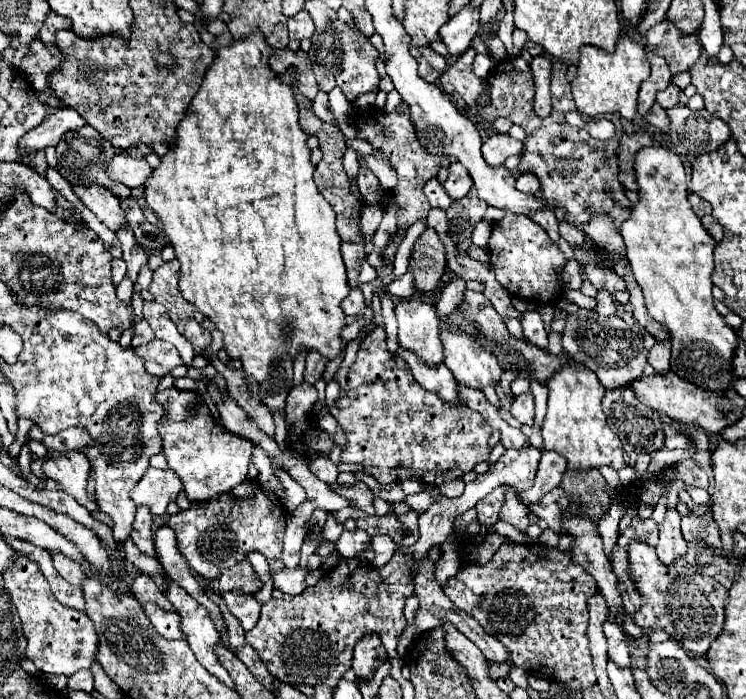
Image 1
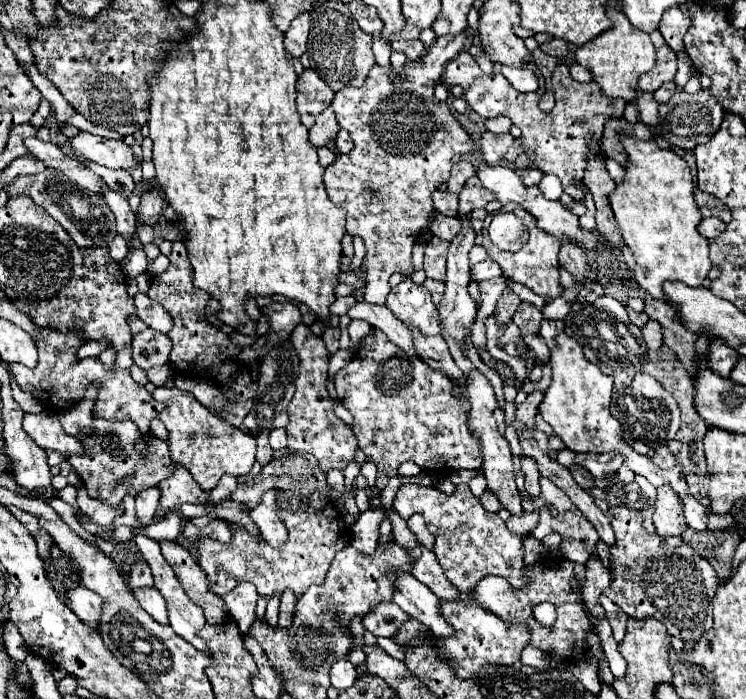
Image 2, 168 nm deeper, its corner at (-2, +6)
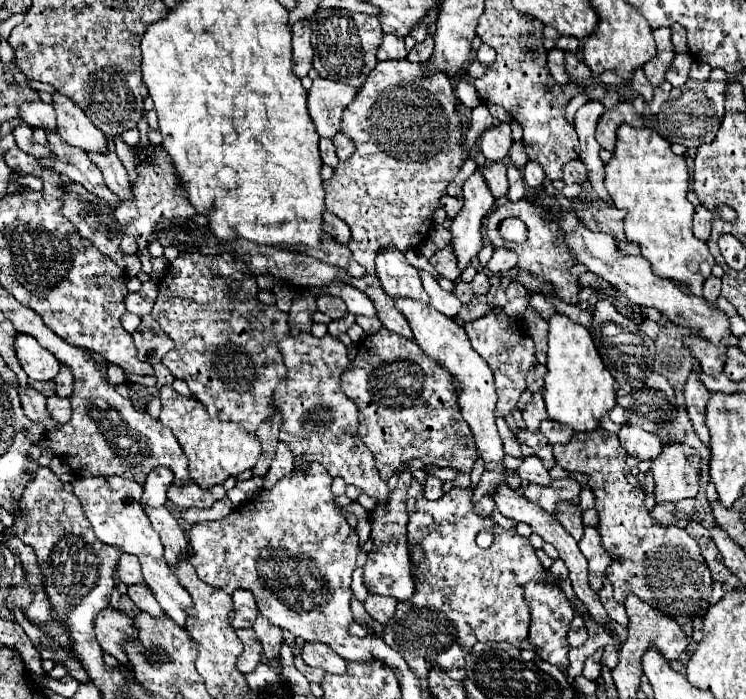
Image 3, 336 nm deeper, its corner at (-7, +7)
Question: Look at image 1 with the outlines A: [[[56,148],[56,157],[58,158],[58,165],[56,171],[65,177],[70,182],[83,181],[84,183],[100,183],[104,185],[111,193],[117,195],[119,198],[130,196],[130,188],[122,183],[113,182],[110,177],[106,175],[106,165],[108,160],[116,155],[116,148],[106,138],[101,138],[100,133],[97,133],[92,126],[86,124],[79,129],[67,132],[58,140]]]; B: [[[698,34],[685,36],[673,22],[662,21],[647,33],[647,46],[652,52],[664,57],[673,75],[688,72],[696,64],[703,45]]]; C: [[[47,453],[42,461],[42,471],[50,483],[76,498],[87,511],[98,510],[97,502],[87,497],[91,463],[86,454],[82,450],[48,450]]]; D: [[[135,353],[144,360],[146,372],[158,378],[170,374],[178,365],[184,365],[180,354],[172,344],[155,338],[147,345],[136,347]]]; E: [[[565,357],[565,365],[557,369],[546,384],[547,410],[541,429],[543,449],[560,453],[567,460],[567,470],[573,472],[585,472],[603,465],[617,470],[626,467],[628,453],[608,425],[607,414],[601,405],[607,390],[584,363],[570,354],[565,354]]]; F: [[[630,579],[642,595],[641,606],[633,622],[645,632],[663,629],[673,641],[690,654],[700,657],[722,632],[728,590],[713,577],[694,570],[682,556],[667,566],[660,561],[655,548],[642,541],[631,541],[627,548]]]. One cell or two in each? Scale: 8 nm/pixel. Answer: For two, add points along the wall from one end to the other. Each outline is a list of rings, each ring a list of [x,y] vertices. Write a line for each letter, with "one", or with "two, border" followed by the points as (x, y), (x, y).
A: one
B: one
C: one
D: one
E: one
F: one

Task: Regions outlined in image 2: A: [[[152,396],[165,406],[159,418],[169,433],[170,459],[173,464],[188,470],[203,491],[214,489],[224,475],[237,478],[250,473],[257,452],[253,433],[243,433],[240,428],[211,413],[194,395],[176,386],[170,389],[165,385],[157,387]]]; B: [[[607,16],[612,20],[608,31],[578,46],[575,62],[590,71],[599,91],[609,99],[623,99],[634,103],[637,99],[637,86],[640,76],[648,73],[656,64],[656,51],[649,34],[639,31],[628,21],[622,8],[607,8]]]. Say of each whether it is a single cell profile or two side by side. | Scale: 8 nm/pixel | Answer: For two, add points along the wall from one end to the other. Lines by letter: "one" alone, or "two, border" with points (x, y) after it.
A: one
B: one

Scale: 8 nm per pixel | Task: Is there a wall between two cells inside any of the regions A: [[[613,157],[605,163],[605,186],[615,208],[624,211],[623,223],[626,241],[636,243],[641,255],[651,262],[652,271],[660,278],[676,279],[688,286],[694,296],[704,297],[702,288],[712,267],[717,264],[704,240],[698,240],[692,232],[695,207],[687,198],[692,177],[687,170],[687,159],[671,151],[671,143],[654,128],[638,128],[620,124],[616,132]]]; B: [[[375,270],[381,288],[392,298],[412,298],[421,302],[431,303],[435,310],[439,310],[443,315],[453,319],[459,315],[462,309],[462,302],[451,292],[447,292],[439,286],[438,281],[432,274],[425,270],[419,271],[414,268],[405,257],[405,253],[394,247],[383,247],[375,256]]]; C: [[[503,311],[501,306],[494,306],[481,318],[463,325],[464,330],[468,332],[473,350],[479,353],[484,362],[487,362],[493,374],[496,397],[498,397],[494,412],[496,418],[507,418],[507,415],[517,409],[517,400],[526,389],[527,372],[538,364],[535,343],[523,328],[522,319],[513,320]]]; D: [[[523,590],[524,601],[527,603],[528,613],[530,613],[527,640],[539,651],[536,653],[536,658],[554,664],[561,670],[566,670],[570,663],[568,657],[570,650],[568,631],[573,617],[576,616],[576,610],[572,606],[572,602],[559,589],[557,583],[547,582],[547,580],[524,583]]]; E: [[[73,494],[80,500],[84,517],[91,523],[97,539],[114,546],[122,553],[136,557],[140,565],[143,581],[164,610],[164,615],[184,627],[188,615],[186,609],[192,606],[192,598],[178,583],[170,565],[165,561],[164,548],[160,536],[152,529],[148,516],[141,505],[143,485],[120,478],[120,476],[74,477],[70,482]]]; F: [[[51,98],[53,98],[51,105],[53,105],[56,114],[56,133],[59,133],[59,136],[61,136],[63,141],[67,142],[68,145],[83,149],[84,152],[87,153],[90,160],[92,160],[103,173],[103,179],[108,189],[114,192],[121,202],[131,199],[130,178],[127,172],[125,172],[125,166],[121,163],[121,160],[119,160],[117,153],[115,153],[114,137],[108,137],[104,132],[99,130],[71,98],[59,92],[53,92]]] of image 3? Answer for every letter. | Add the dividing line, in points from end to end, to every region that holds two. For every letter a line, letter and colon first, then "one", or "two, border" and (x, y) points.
A: one
B: two, border (420, 271), (420, 281), (430, 302)
C: one
D: one
E: one
F: two, border (107, 136), (106, 146), (102, 152), (95, 150), (87, 153)

